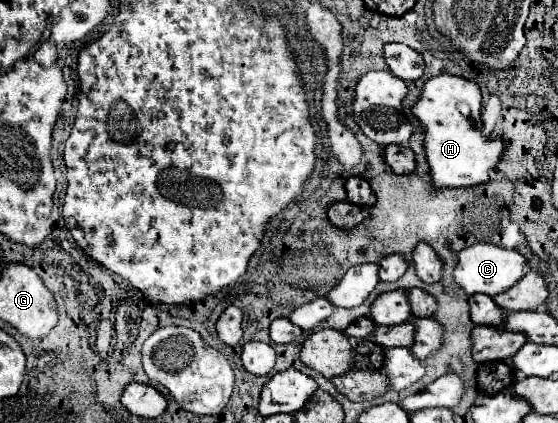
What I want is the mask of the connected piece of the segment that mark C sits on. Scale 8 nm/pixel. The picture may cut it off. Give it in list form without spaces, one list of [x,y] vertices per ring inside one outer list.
[[[477,242],[459,252],[457,266],[453,270],[453,282],[459,288],[463,288],[463,292],[467,292],[469,296],[471,294],[495,296],[517,284],[525,276],[525,272],[527,272],[527,260],[517,250],[507,250],[501,246]]]

